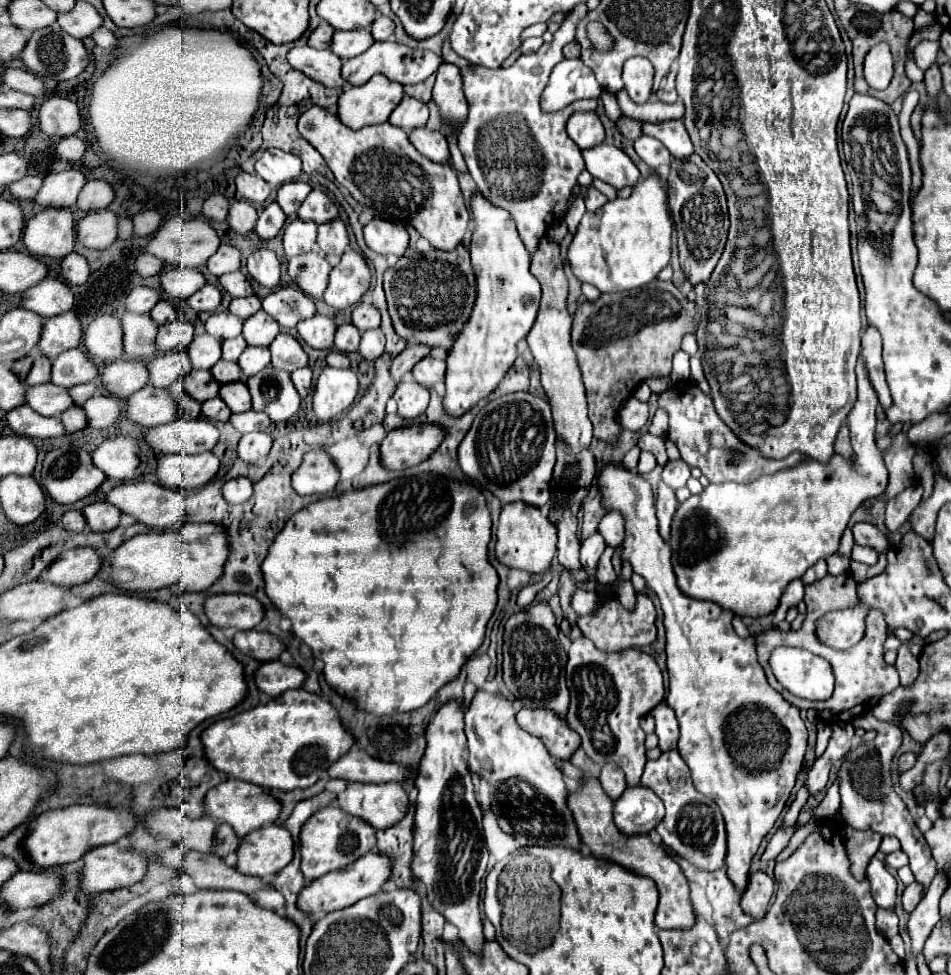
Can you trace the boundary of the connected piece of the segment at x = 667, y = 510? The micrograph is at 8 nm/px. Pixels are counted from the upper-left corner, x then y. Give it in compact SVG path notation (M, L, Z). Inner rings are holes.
M665 482L657 484L655 510L657 510L657 520L659 520L659 532L663 534L665 540L669 540L669 526L671 526L671 518L677 510L677 500L675 500L675 492Z

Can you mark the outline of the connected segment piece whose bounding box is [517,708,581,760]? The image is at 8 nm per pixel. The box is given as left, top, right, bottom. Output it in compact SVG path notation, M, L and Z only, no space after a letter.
M521 708L517 714L517 722L523 730L541 738L547 752L557 760L569 760L581 744L579 734L571 730L567 720L551 710Z

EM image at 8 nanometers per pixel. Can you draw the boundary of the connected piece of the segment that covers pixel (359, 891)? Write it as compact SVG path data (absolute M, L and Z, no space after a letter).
M377 852L365 854L363 858L353 862L351 866L347 866L347 870L335 870L335 872L325 874L323 878L317 878L311 884L307 884L301 890L301 894L297 896L297 908L317 920L317 918L321 918L321 916L325 916L329 912L353 906L361 898L377 894L381 890L381 886L387 882L389 874L391 874L389 858L385 858L385 856L377 854Z

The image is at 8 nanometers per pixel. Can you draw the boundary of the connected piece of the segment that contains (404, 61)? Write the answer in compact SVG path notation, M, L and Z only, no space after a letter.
M385 40L385 42L375 42L371 44L369 50L365 50L359 56L347 58L343 60L343 68L341 68L341 76L351 84L351 86L361 86L365 84L373 74L383 74L393 82L399 84L417 84L423 82L427 76L431 76L433 72L437 72L437 68L443 64L445 60L429 50L423 48L409 48L409 46L401 46L393 40Z

